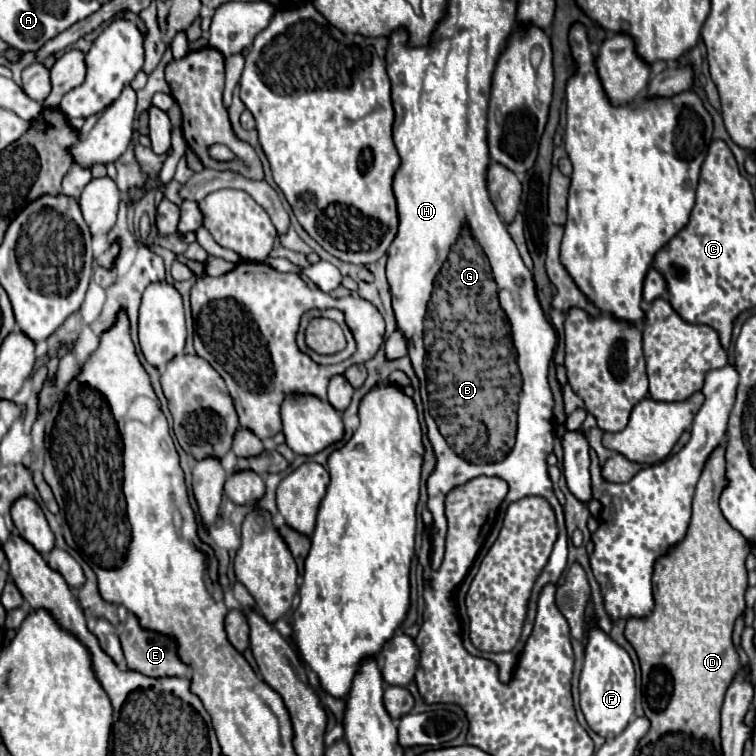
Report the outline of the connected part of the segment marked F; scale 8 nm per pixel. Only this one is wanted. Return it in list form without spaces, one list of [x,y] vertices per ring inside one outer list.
[[[598,618],[590,620],[588,642],[584,650],[584,666],[580,672],[580,708],[586,716],[588,726],[602,738],[618,736],[634,714],[634,666],[628,652],[618,646],[600,626]]]

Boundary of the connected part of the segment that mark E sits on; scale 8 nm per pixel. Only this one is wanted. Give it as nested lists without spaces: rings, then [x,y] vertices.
[[[128,614],[128,620],[122,624],[120,642],[122,642],[122,650],[124,650],[124,658],[126,658],[128,668],[142,672],[144,676],[152,676],[152,678],[186,676],[186,672],[188,672],[188,666],[178,656],[178,642],[172,636],[142,628],[134,614]]]

